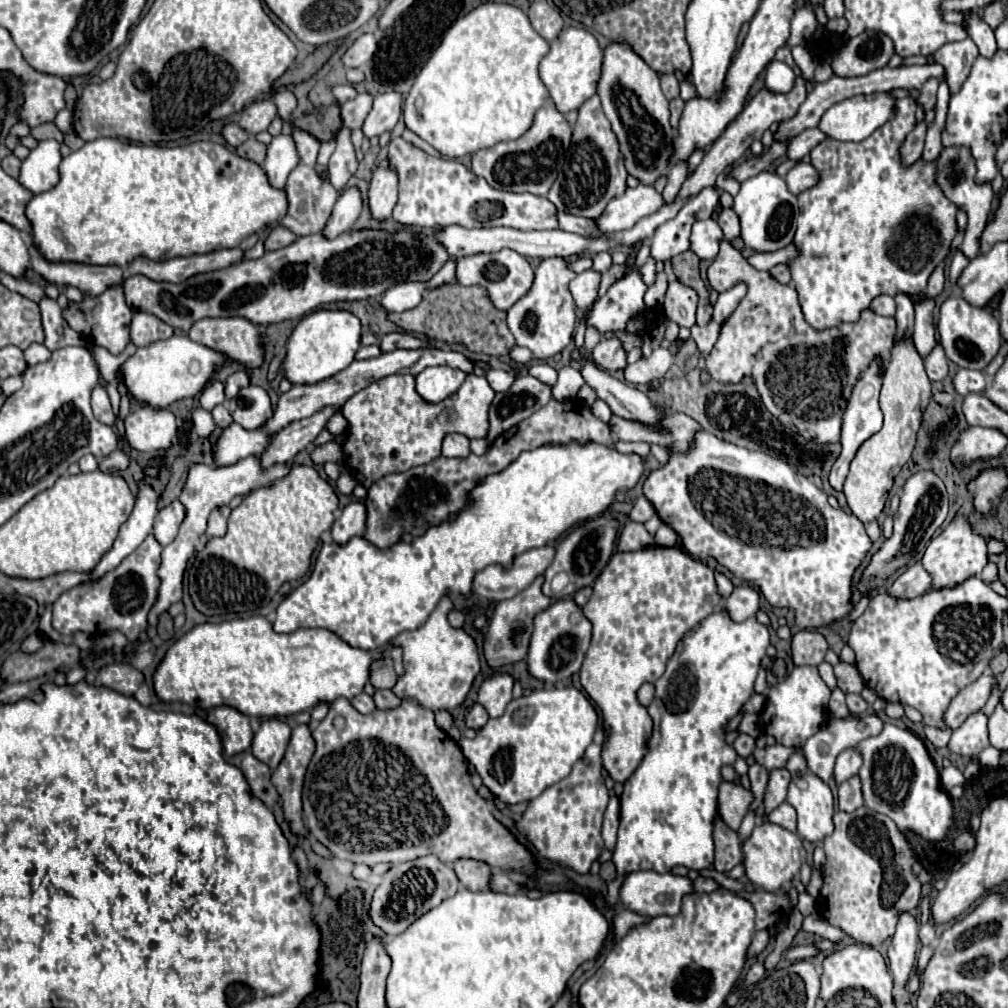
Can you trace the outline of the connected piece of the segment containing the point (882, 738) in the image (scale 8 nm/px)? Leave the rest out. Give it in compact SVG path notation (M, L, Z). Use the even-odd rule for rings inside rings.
M884 724L878 736L858 742L854 750L862 756L858 778L862 782L862 794L868 808L892 818L904 834L914 832L930 842L946 838L954 822L952 800L940 786L940 774L924 742L914 732L894 724Z

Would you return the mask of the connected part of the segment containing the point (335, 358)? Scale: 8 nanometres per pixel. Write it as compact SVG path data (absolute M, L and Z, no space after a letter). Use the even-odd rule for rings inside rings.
M316 310L304 316L288 338L282 362L284 376L290 384L316 384L348 368L358 348L360 320L354 314L346 310Z

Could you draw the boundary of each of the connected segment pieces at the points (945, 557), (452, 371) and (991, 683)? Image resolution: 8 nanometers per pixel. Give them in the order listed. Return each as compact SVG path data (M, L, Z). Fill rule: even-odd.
M964 516L954 518L938 536L934 536L922 558L922 566L932 578L930 588L934 588L934 590L940 590L946 586L958 586L958 582L966 582L966 578L980 576L986 562L988 562L986 542L982 536L972 532L972 528Z
M430 366L416 374L416 392L426 402L442 402L454 394L466 378L466 372L450 366Z
M982 674L974 684L966 686L950 704L950 708L944 714L944 720L948 724L950 730L958 728L970 714L980 712L986 704L986 700L990 698L992 690L998 684L998 676L996 674Z

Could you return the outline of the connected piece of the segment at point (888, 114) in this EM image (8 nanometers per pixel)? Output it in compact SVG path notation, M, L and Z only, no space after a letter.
M890 94L854 96L830 106L820 118L818 128L834 140L860 142L894 116Z

